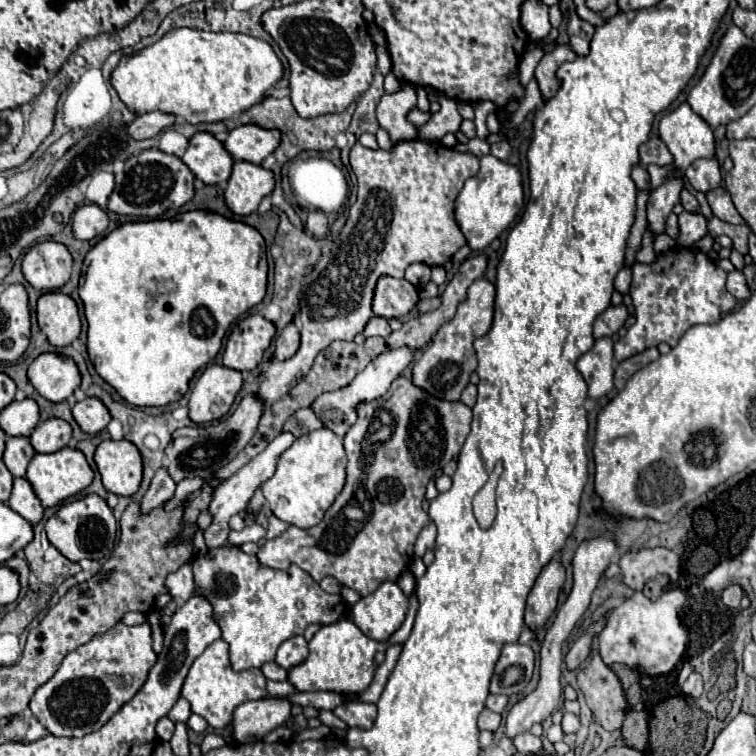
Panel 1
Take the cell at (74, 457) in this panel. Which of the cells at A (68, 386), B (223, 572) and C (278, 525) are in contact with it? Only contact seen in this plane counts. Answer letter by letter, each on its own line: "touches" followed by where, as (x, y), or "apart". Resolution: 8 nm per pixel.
A: apart
B: apart
C: apart

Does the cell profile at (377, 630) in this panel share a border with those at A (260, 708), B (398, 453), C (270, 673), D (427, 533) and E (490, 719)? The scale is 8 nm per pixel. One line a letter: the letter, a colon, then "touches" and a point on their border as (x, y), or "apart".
A: apart
B: touches (378, 587)
C: apart
D: apart
E: apart

